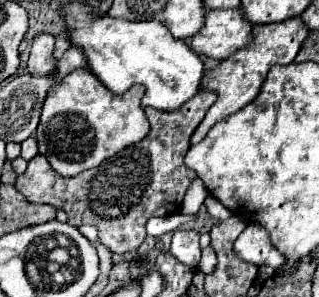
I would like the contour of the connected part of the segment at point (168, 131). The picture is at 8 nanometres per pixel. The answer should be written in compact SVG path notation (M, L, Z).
M200 91L182 107L182 111L176 113L160 113L146 107L152 127L150 135L114 155L114 161L104 161L100 167L76 177L62 177L54 173L46 157L36 155L28 161L28 169L18 175L16 189L30 203L46 203L66 211L68 223L74 227L94 225L100 241L112 253L124 255L128 251L136 251L146 239L146 221L150 217L178 213L186 189L196 179L196 173L184 165L184 155L190 147L194 129L200 125L200 119L214 101L216 93Z

